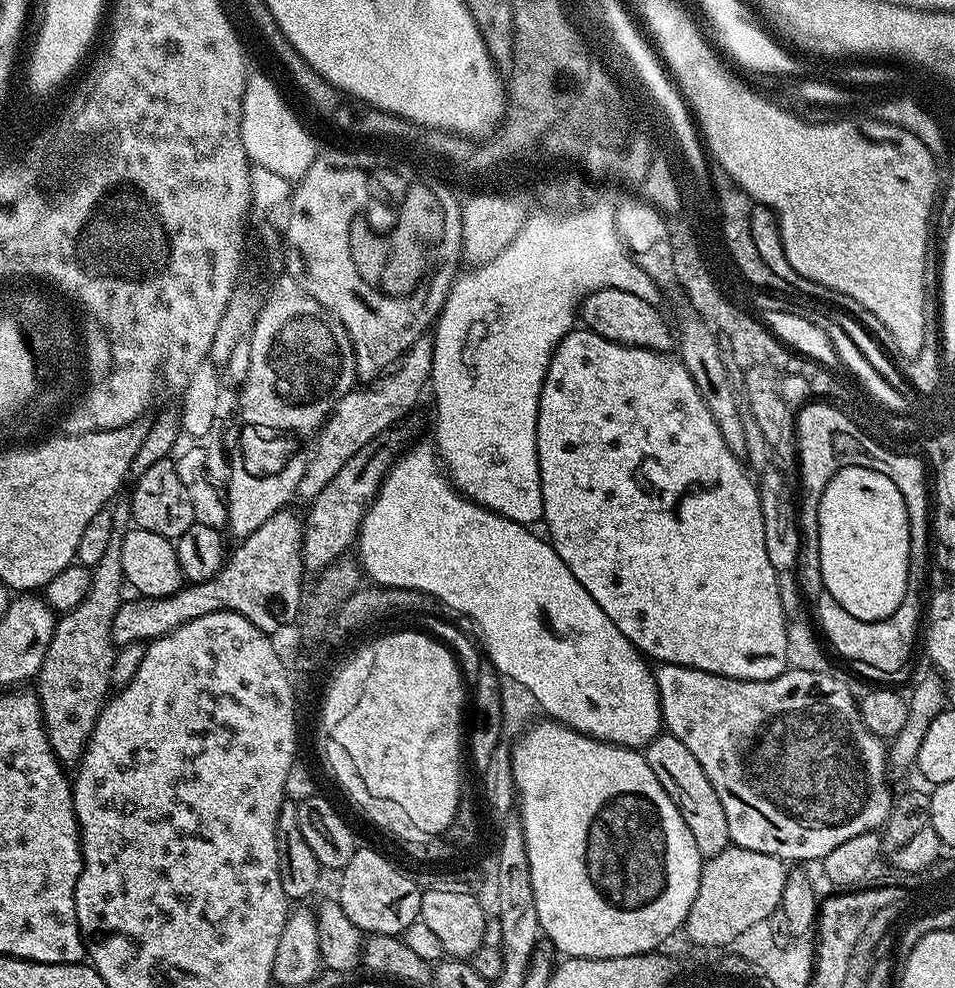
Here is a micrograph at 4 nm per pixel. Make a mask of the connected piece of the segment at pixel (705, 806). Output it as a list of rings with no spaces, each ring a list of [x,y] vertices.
[[[671,734],[655,736],[648,747],[643,749],[643,754],[650,770],[654,770],[654,778],[662,782],[662,790],[666,790],[674,806],[678,806],[682,822],[686,822],[690,829],[694,846],[698,846],[701,857],[709,858],[726,850],[730,845],[726,810],[722,810],[722,802],[718,802],[718,794],[714,794],[714,786],[710,778],[706,778],[706,770],[702,770],[698,758],[694,758],[694,754],[690,754],[690,750],[686,750],[686,746],[682,746],[682,742],[678,742],[678,738]]]

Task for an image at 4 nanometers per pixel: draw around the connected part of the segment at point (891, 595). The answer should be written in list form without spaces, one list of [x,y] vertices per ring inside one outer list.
[[[862,466],[838,470],[818,506],[823,591],[859,620],[885,620],[902,606],[908,589],[910,520],[898,486]]]

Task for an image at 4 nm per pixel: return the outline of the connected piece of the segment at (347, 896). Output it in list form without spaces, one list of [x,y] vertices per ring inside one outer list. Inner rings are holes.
[[[364,846],[357,847],[354,858],[350,858],[339,876],[340,905],[346,918],[350,918],[361,933],[400,936],[412,923],[420,920],[421,889],[409,873],[391,864],[382,853]]]

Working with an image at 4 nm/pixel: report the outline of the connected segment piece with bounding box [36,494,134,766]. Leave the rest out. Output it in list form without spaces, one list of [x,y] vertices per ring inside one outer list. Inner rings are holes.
[[[124,494],[117,495],[110,511],[113,518],[111,537],[105,553],[91,569],[90,590],[74,610],[63,613],[57,619],[50,646],[47,647],[36,679],[36,693],[40,700],[48,741],[56,759],[66,766],[77,763],[83,756],[97,716],[111,689],[110,666],[113,665],[115,656],[112,643],[114,615],[124,600],[122,545],[129,528],[134,524],[131,499]]]

